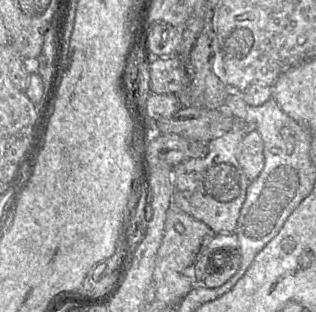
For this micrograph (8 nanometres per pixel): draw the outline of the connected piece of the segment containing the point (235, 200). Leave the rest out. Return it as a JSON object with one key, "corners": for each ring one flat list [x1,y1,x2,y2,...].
{"corners":[[234,118,234,125,228,133,207,143,208,153,205,157,190,158,173,167,173,203,205,223,215,234,234,233,252,182,237,158,237,149,248,133,244,120]]}

